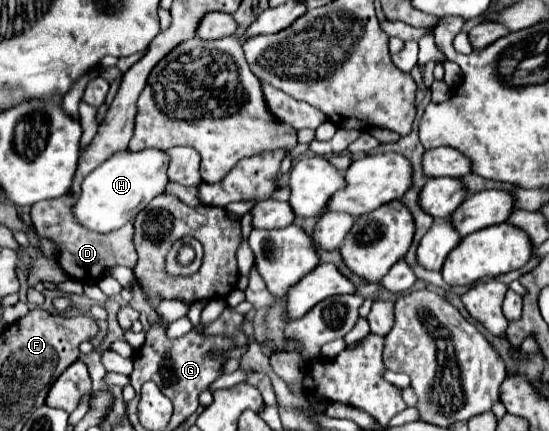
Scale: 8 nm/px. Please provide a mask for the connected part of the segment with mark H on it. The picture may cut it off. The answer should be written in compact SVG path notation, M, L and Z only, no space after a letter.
M161 149L115 153L85 177L81 197L73 207L75 217L79 219L79 223L97 233L107 233L123 227L123 223L133 219L141 209L151 203L151 199L165 191L169 183L169 161L169 155Z

